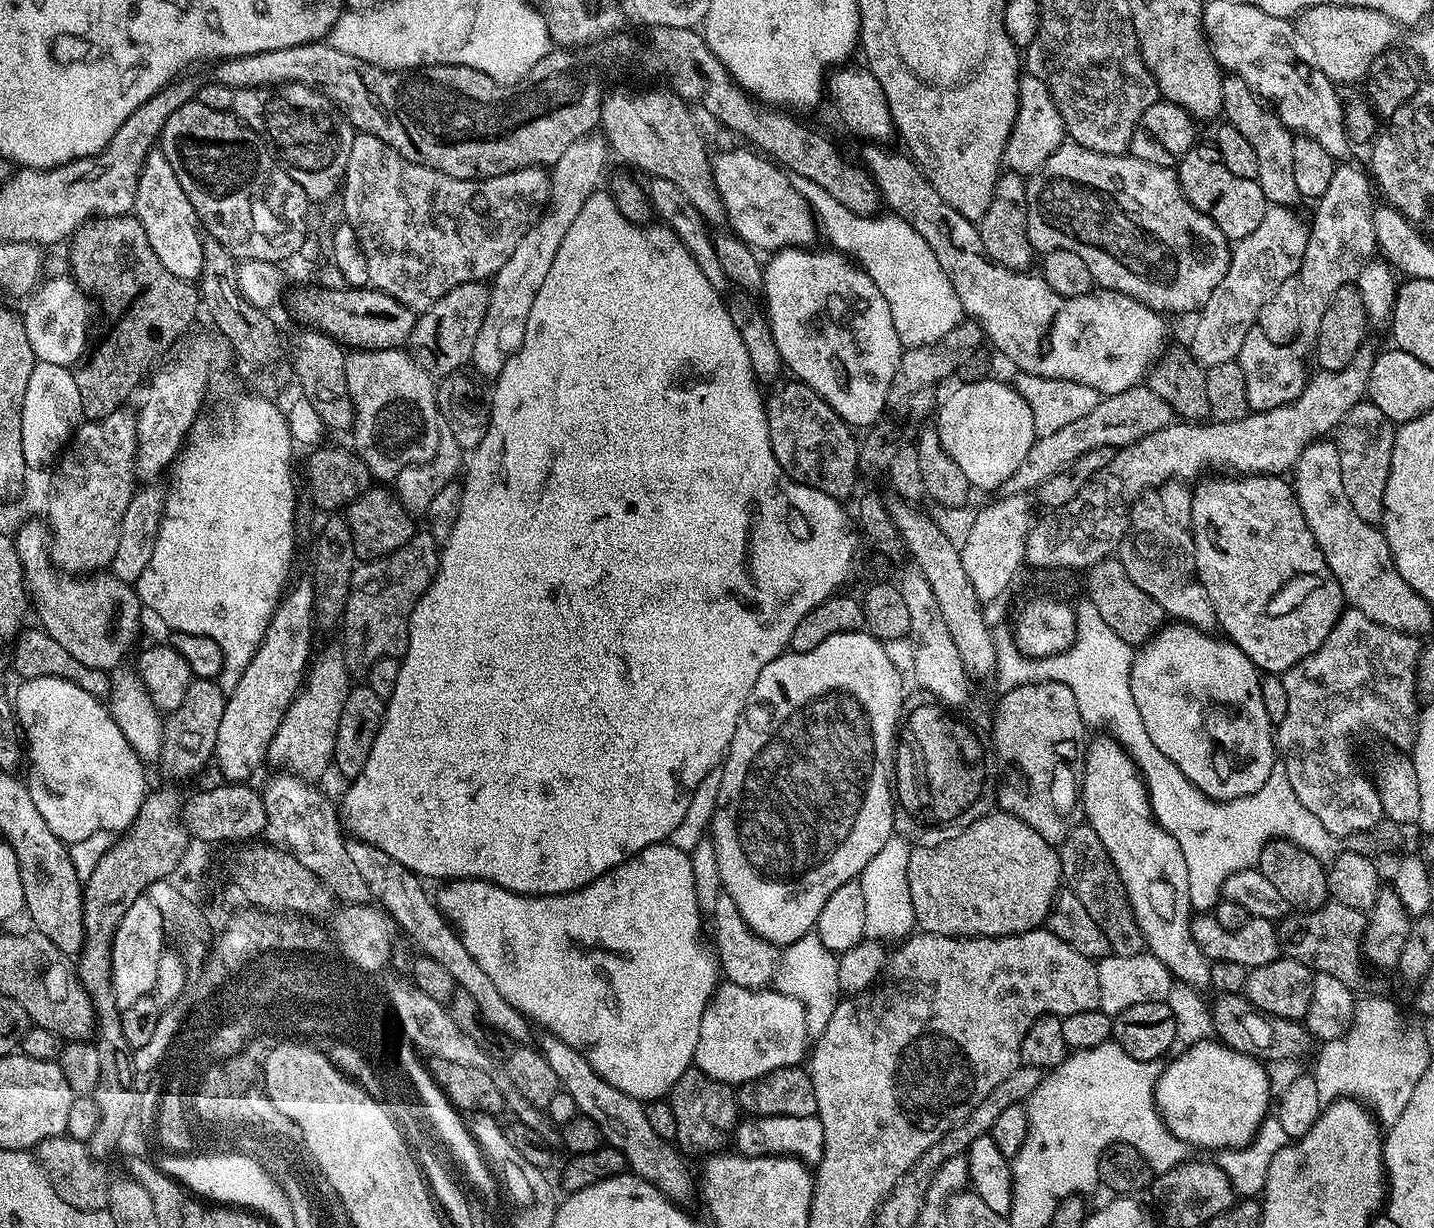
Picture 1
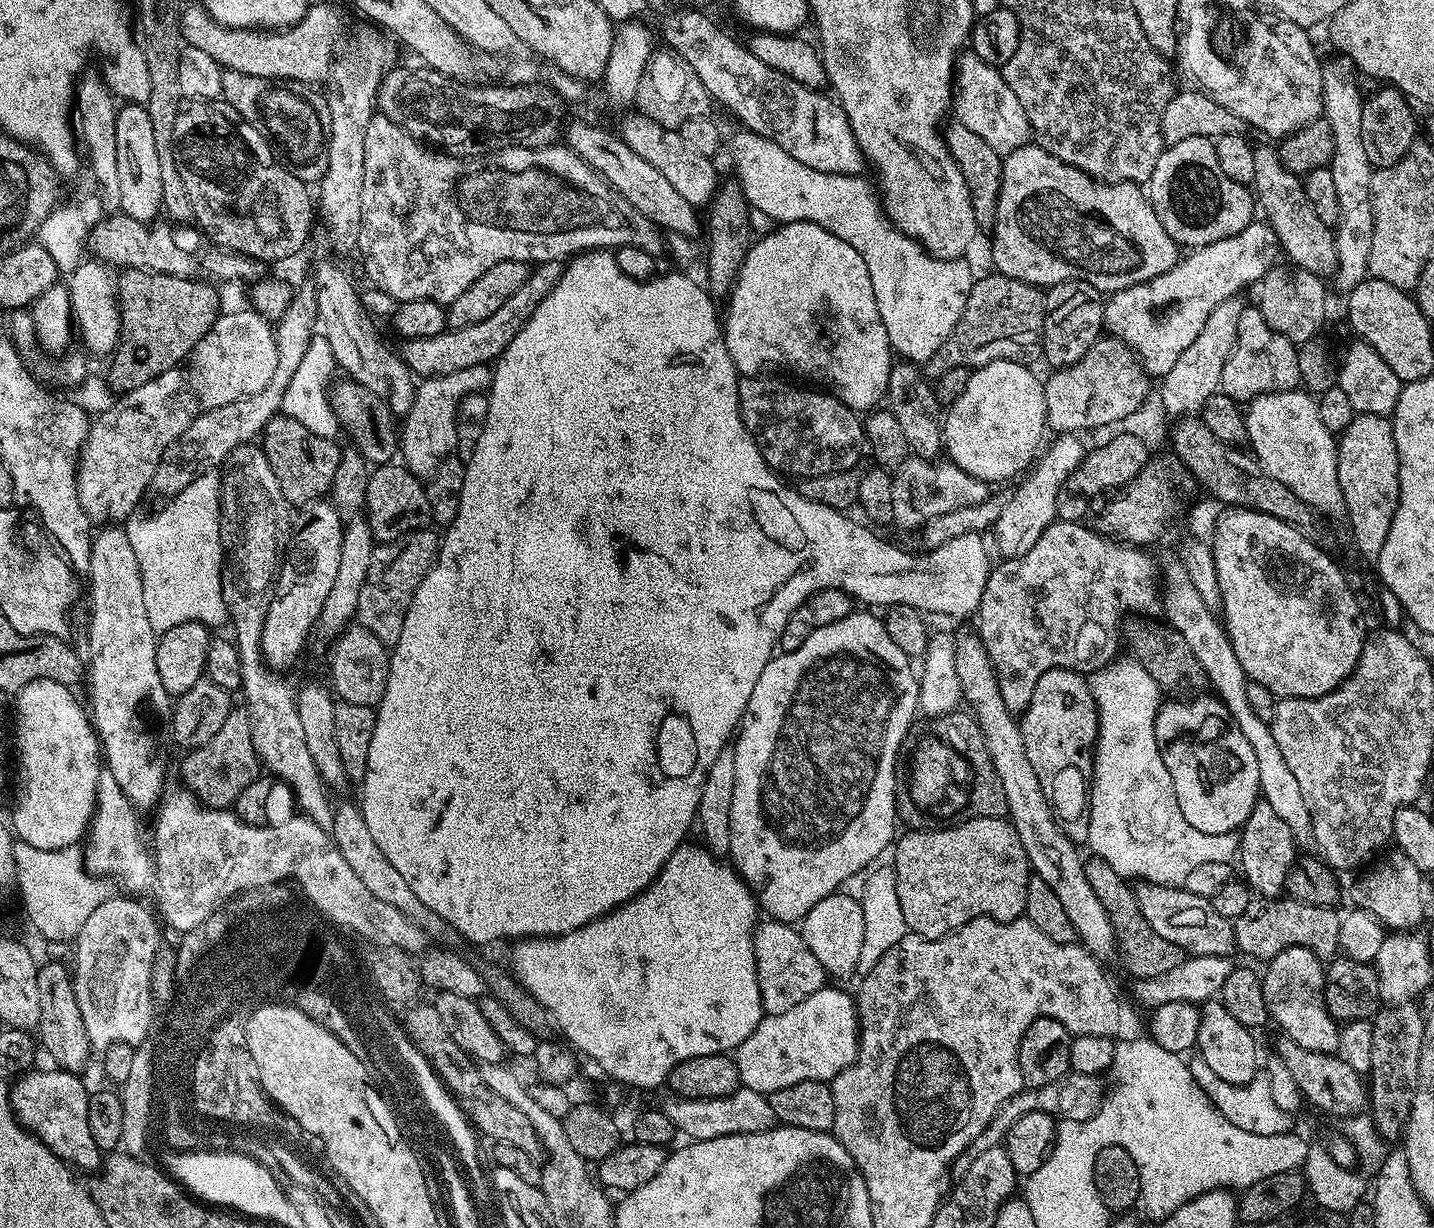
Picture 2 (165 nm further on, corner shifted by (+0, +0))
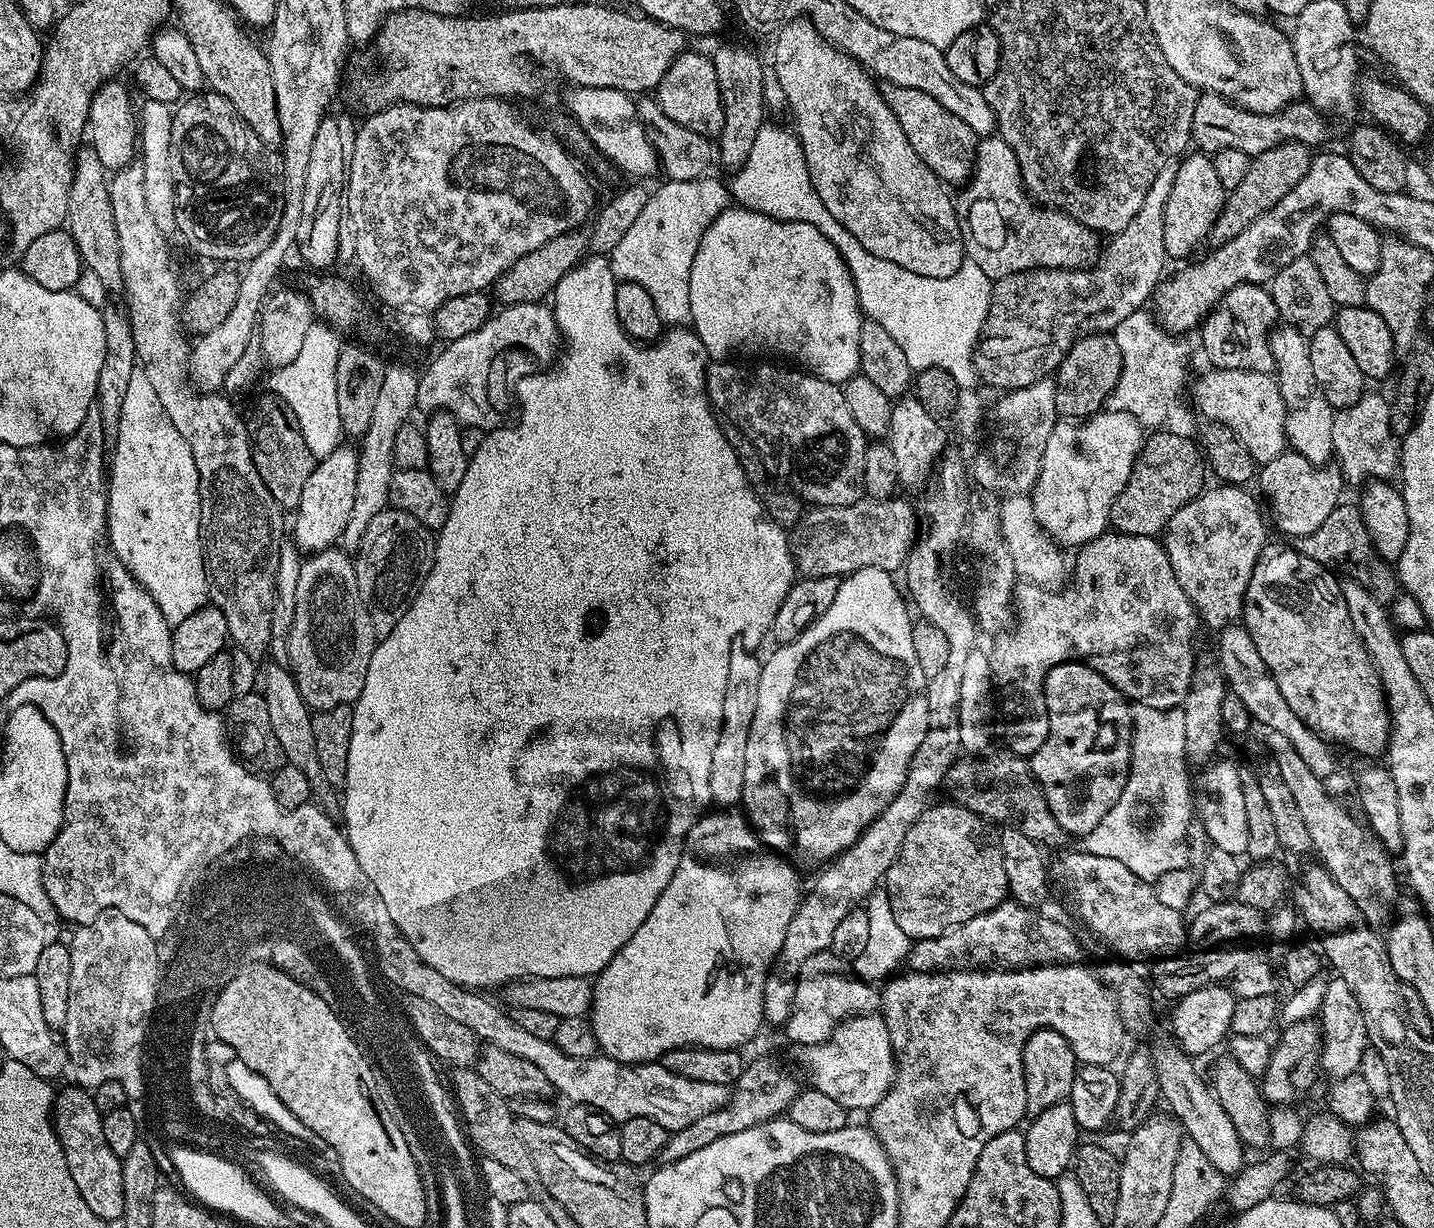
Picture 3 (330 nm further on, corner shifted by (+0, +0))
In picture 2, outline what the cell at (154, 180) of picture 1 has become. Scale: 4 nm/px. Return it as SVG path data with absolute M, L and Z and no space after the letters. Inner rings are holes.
M128 102L117 111L116 116L115 145L121 195L119 211L138 222L151 225L161 215L163 194L161 163L158 162L157 144L154 143L153 130L150 128L150 115L143 103Z

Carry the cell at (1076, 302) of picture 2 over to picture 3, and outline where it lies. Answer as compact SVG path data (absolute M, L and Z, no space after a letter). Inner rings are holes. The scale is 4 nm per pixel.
M1084 334L1072 343L1054 373L1056 410L1064 418L1087 418L1109 403L1114 386L1122 374L1122 350L1112 334Z

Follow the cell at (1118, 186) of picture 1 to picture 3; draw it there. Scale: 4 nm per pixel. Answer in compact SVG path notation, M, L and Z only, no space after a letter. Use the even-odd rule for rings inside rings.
M998 134L985 136L977 143L976 165L972 167L970 179L959 192L960 197L957 195L954 203L956 216L963 231L967 233L964 245L970 258L982 270L982 274L986 274L993 282L1004 276L1029 272L1035 268L1087 268L1095 264L1101 255L1101 237L1091 228L1073 218L1069 212L1061 212L1051 206L1041 206L1033 199L1020 177L1020 167L1014 150L1010 150L1008 143Z

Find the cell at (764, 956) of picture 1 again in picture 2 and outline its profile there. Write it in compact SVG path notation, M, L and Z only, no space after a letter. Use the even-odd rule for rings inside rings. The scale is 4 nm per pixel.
M764 918L757 923L752 937L758 990L762 994L762 1006L767 1015L786 1014L786 1010L798 1006L802 998L810 998L810 994L825 987L826 973L822 964L811 953L801 933L793 925L784 924L781 920Z

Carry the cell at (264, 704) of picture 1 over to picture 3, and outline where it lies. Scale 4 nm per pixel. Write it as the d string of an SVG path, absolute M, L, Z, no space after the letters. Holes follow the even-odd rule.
M341 446L328 457L317 459L316 468L302 490L302 502L294 510L294 543L301 553L311 554L333 547L346 530L346 522L350 522L350 509L354 507L354 485L358 479L359 457L359 451L355 447Z

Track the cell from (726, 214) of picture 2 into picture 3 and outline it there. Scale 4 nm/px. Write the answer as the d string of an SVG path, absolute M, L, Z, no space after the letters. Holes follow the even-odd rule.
M720 38L709 39L709 44L703 45L702 51L712 61L718 74L718 90L724 111L724 122L718 137L718 160L729 170L735 170L743 166L746 158L750 158L750 150L754 150L754 138L758 138L758 130L766 122L764 68L750 49L743 48L740 44L731 44L728 40L716 39Z

